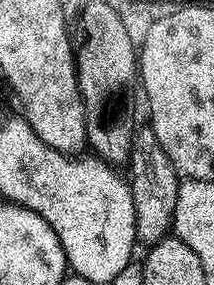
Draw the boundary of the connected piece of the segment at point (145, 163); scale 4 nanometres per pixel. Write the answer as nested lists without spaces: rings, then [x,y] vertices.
[[[149,125],[140,126],[135,132],[129,170],[131,170],[129,182],[133,197],[133,209],[135,210],[136,240],[140,244],[156,244],[159,240],[168,237],[175,222],[177,193],[181,176],[175,170],[173,161],[169,161],[165,149],[161,149],[161,145]]]

